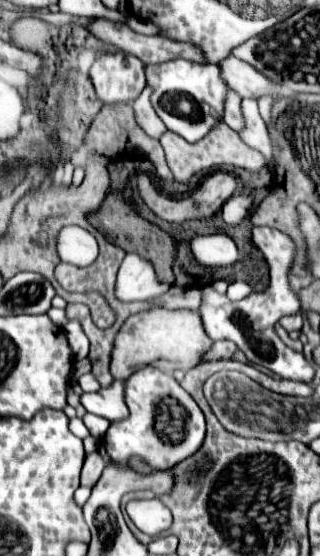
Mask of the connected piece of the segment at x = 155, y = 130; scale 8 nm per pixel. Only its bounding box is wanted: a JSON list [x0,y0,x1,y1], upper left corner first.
[134,87,166,139]

